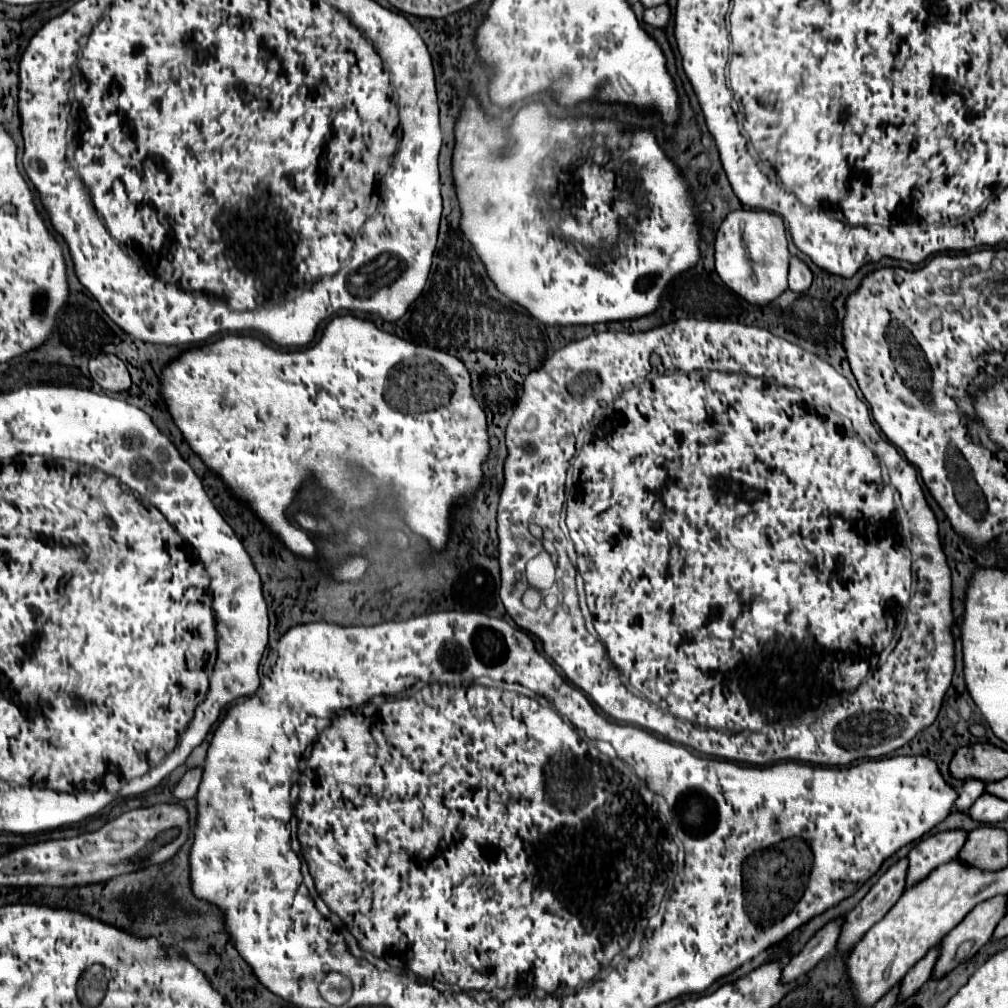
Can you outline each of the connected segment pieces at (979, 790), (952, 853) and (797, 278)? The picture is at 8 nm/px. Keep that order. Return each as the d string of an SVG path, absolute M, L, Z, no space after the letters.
M969 779L961 787L961 791L959 791L959 799L955 803L955 809L967 811L983 793L985 793L985 781L981 781L981 779Z
M953 829L935 833L923 841L919 841L909 851L909 873L907 873L907 887L929 875L931 869L955 859L967 841L967 831Z
M793 255L791 265L789 265L789 289L807 291L811 281L813 281L813 273L811 273L809 265L803 259L799 259L797 255Z

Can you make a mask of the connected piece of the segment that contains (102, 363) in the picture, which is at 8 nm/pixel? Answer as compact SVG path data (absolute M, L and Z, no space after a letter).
M99 355L89 361L91 379L99 383L105 391L125 391L131 387L131 377L125 363L115 355Z

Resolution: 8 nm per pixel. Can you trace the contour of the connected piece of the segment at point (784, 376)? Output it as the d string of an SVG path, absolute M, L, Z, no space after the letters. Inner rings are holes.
M677 319L671 323L665 323L661 327L649 329L649 331L629 332L629 331L614 331L607 330L603 333L592 333L589 337L581 339L581 341L571 341L565 347L561 347L559 351L553 353L553 357L549 357L543 367L539 367L537 371L531 371L527 375L527 379L523 381L523 395L513 411L513 417L507 425L505 431L505 445L507 445L507 459L503 465L503 473L505 473L505 481L503 481L503 489L500 492L500 499L497 511L497 535L499 538L498 544L498 561L500 566L501 585L499 588L499 597L509 613L509 617L517 623L517 627L521 627L523 631L535 635L541 645L543 651L553 659L553 663L557 663L557 667L565 673L565 677L577 685L581 691L585 691L593 703L597 707L601 707L609 717L613 717L615 721L621 723L629 723L629 725L639 725L643 729L655 731L659 735L663 735L665 739L673 741L673 743L681 743L681 745L689 745L691 749L705 753L705 755L715 755L715 757L723 757L729 761L739 761L739 763L747 763L747 765L767 765L773 761L801 761L801 763L813 763L813 765L849 765L853 761L865 759L865 747L867 747L867 759L879 759L883 755L889 755L891 751L903 747L907 741L911 741L921 729L929 727L937 715L939 709L943 705L943 697L951 685L953 679L953 671L955 671L955 639L951 635L951 627L953 627L953 607L951 607L951 573L949 573L949 565L945 559L945 553L941 549L939 543L939 535L937 535L937 521L933 511L929 509L925 495L921 491L921 485L917 483L915 475L915 467L900 454L898 449L884 437L879 435L879 431L875 429L869 409L867 405L855 395L853 387L849 385L849 381L837 373L827 361L819 359L817 355L803 351L801 347L787 343L785 339L779 339L775 335L771 335L767 329L759 329L759 327L751 327L751 325L743 325L733 321L719 321L719 319ZM573 459L573 471L577 473L577 481L579 481L579 503L569 501L567 503L567 527L571 533L571 539L564 532L564 528L559 525L560 513L564 511L565 501L569 495L569 487L573 485L573 481L567 479L567 469L569 469L569 461ZM538 525L542 528L546 538L550 538L555 547L553 560L558 566L560 573L556 573L556 581L554 586L548 591L542 592L545 596L547 593L553 593L558 597L557 607L549 609L545 603L539 605L539 609L527 609L521 601L523 593L529 589L529 583L525 579L525 563L533 557L533 547L535 547L535 555L539 555L543 551L543 545L533 537L529 526ZM567 549L575 549L577 551L577 566L576 560L571 560L567 554ZM911 553L913 553L913 563L915 563L915 573L917 573L917 587L912 596L915 599L911 601L911 583L913 583L913 571L911 571ZM576 578L582 578L585 581L585 593L587 593L587 605L589 611L595 619L595 629L599 633L599 639L595 639L587 629L585 629L585 619L579 607L579 598L576 586ZM901 627L901 635L895 643L895 647L891 649L891 653L887 655L887 667L879 667L881 661L881 653L889 647L889 643L893 641L897 629Z

